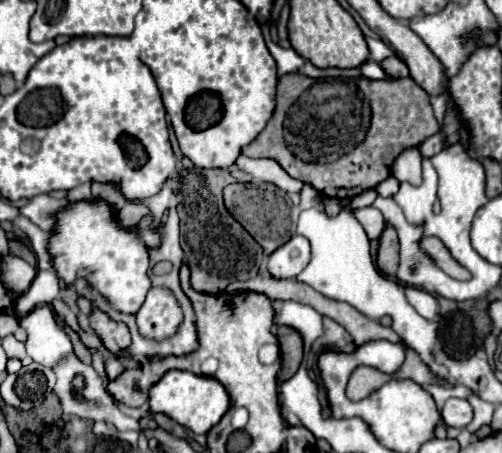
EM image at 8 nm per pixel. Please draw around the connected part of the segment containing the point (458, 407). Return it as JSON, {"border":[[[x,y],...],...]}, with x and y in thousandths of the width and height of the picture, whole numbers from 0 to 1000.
{"border":[[[896,879],[888,892],[884,892],[884,905],[880,905],[880,923],[892,940],[900,945],[924,945],[936,936],[940,927],[940,896],[932,892],[932,883],[920,883],[920,879]]]}

